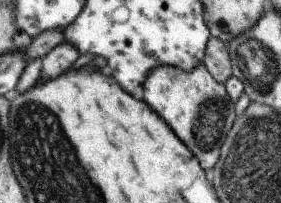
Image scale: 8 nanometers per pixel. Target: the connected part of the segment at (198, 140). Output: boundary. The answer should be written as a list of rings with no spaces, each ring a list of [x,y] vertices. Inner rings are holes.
[[[202,63],[191,71],[163,65],[154,67],[146,75],[142,90],[142,100],[171,127],[179,141],[183,141],[183,145],[198,159],[199,165],[211,169],[219,159],[220,147],[236,118],[235,102],[227,95],[224,84],[217,83]]]

